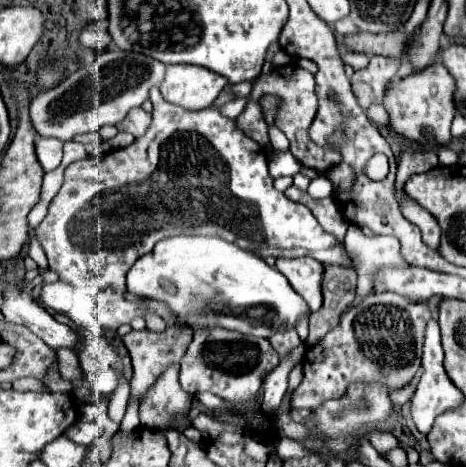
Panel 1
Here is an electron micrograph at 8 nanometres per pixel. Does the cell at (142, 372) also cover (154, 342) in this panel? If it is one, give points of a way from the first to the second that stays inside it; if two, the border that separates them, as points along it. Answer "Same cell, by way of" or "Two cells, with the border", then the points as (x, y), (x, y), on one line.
Same cell, by way of (152, 357)

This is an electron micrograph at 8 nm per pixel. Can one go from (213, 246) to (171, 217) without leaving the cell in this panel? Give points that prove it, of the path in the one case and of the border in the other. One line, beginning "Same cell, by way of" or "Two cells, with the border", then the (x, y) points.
Two cells, with the border (137, 260), (143, 257), (143, 255), (150, 253), (159, 241), (181, 235), (222, 237), (225, 241), (235, 243), (235, 245), (255, 255), (263, 255)

